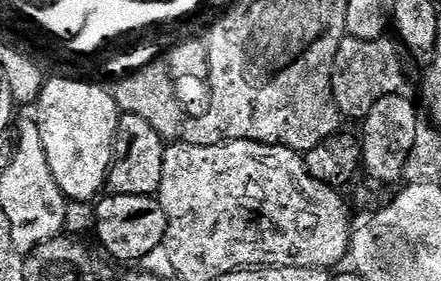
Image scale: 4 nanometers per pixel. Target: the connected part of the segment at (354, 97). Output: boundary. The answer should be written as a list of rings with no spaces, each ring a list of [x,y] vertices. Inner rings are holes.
[[[385,35],[378,39],[345,36],[338,47],[332,68],[332,98],[345,118],[367,118],[378,99],[398,95],[411,98],[414,93],[409,54],[399,40]],[[409,61],[409,62],[408,62]]]

